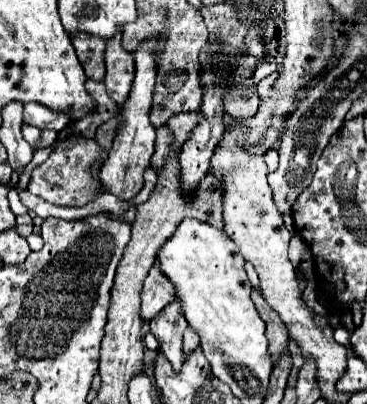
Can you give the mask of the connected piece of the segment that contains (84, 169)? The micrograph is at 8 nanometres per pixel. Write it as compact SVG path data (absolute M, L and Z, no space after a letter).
M69 135L67 139L57 141L49 159L31 173L31 183L27 191L55 205L87 205L89 201L105 193L101 181L93 179L91 171L93 163L101 159L101 153L103 147L95 139L87 139L83 135Z

